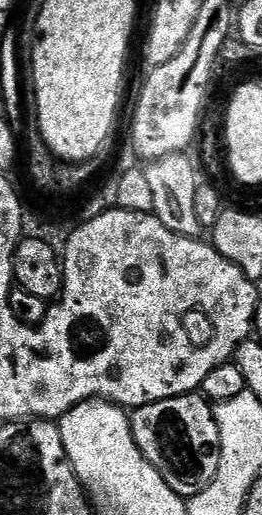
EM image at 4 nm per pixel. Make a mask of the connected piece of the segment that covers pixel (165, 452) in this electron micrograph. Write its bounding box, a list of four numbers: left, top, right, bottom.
[130,395,221,498]

